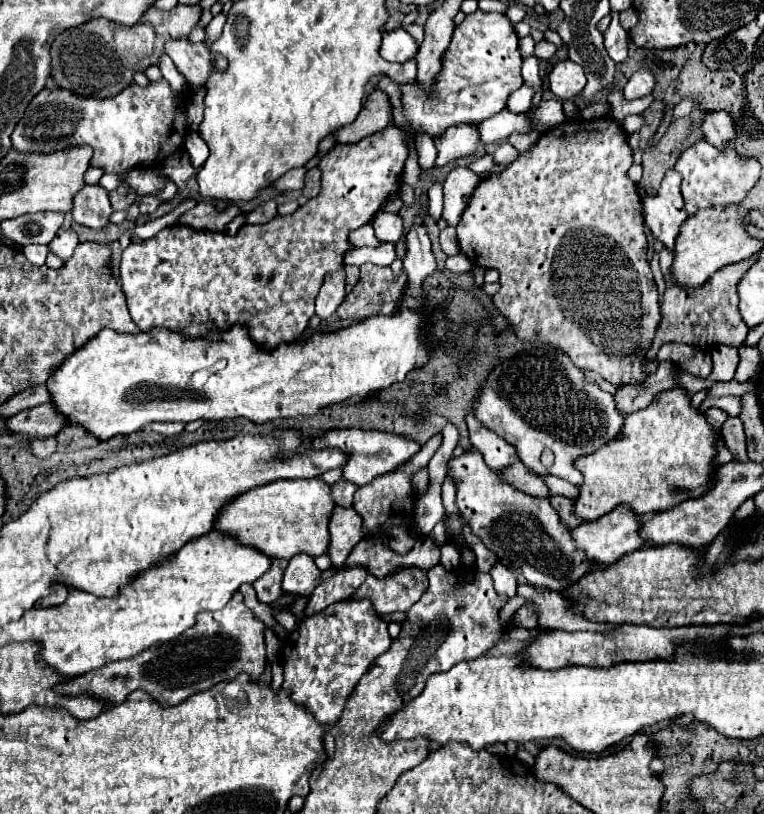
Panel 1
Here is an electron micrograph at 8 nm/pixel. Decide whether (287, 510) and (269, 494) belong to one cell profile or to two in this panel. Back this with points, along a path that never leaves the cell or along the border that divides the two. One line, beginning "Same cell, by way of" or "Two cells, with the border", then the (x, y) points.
Same cell, by way of (278, 500)

